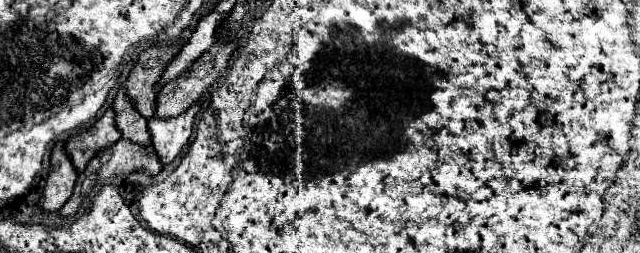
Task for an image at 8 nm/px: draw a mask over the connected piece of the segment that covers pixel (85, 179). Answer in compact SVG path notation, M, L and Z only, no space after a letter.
M120 139L118 143L114 143L114 145L106 147L106 149L102 149L102 153L98 153L98 155L86 165L86 169L78 175L78 181L76 181L76 187L74 187L72 197L66 201L66 205L60 209L60 213L66 215L66 217L72 217L72 215L78 211L78 207L82 205L82 197L86 197L86 195L94 189L94 185L100 183L100 181L106 181L106 179L110 179L110 177L128 175L128 173L132 173L132 171L144 171L144 173L156 175L156 173L162 171L162 167L164 167L164 165L160 163L160 159L158 159L158 155L156 155L156 151L154 151L152 145L150 145L150 147L142 147L142 145L136 145L136 143L128 141L128 139Z

